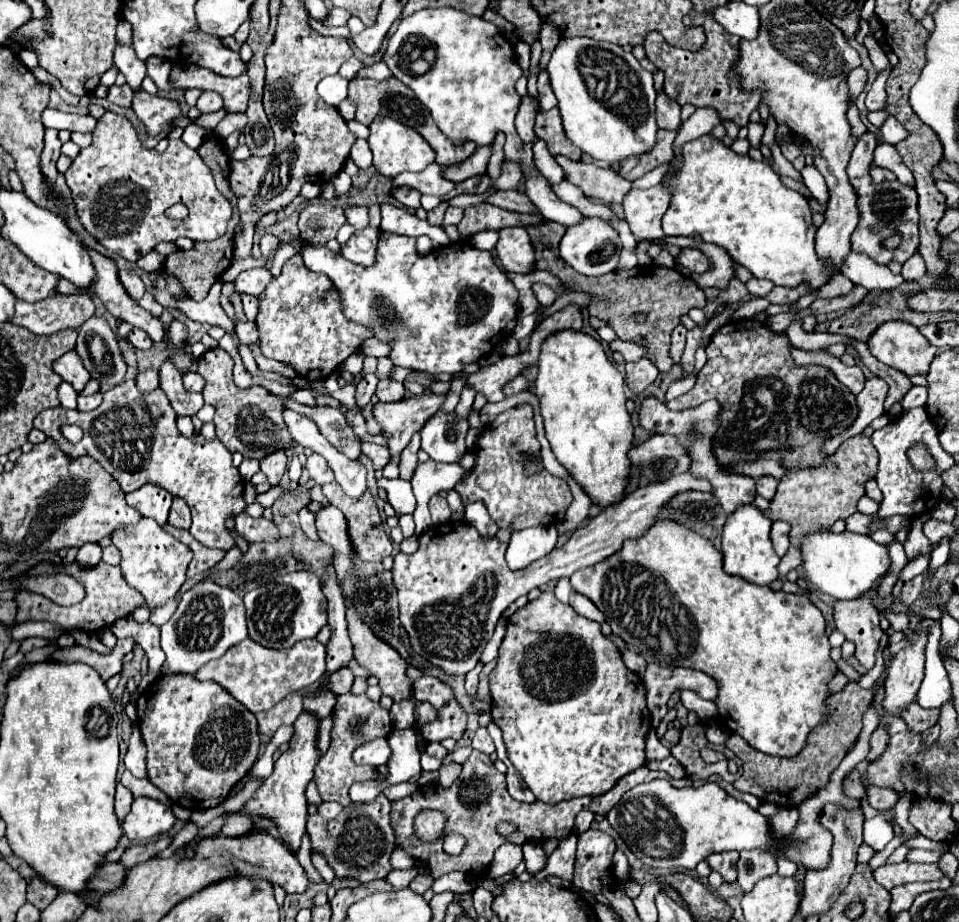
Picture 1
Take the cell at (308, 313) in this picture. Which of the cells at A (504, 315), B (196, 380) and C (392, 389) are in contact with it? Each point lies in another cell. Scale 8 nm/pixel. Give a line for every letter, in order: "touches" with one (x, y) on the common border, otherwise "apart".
A: touches (338, 294)
B: apart
C: apart

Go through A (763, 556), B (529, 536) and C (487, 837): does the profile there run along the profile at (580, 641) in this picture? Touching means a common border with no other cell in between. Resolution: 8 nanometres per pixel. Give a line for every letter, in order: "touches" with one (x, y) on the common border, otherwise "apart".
A: apart
B: apart
C: touches (564, 800)

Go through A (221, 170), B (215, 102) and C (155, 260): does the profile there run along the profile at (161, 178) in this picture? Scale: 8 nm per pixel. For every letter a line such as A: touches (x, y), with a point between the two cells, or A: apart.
A: touches (211, 173)
B: apart
C: touches (144, 255)

